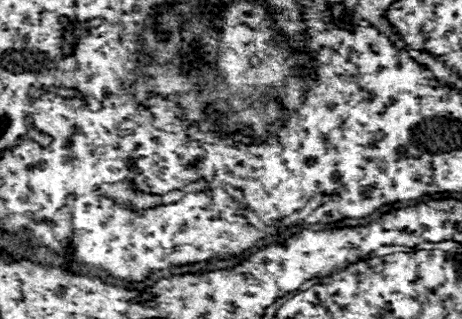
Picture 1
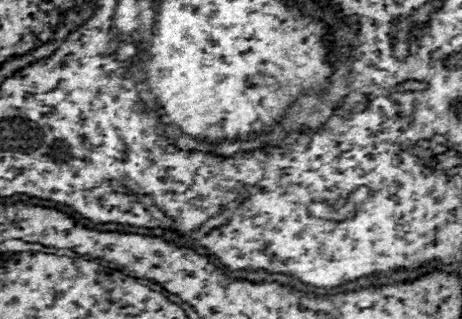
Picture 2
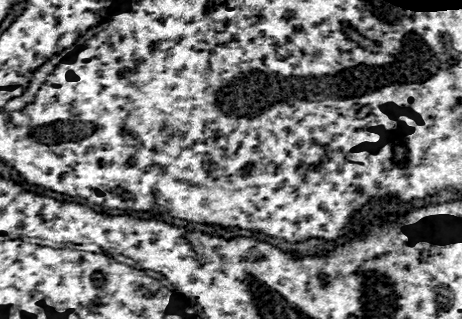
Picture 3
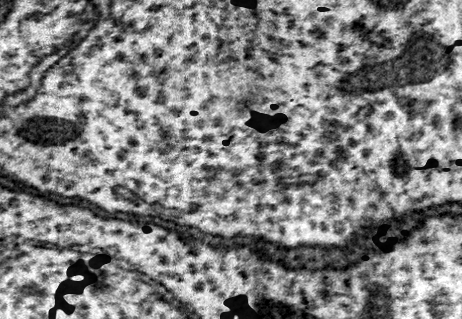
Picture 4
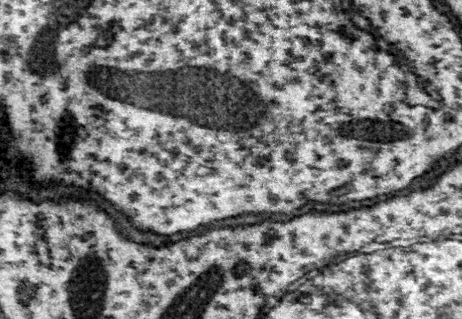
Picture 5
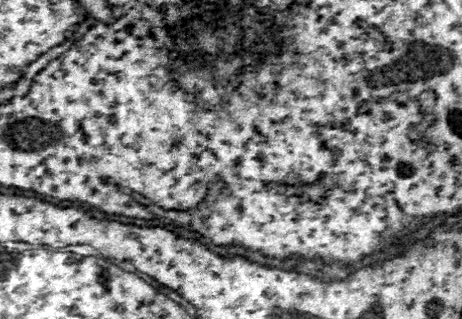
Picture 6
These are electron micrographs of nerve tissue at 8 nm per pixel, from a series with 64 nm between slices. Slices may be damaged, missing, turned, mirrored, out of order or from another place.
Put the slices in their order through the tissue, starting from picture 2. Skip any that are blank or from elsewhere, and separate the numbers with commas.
2, 1, 6, 4, 3, 5

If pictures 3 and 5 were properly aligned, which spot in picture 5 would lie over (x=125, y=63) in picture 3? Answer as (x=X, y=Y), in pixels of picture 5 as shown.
(x=336, y=62)

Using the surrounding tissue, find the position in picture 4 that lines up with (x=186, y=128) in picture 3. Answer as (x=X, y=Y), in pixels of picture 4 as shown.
(x=179, y=139)

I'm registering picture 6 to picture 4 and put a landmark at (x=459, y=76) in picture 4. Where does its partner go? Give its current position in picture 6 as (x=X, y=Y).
(x=456, y=77)

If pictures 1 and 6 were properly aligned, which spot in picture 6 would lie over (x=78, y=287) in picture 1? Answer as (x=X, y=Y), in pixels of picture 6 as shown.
(x=383, y=287)

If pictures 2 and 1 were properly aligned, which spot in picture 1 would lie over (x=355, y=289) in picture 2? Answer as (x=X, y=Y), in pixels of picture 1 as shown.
(x=106, y=289)

